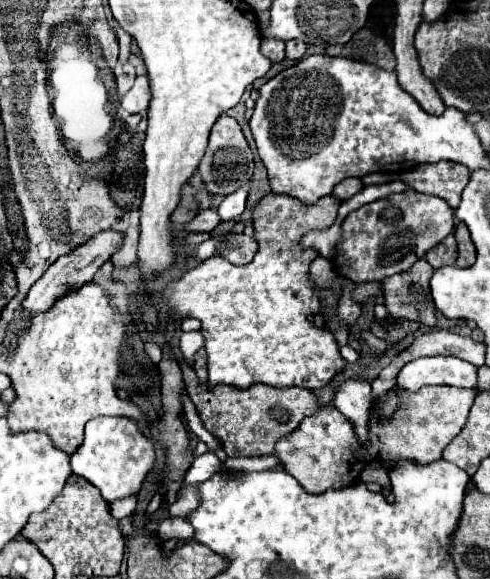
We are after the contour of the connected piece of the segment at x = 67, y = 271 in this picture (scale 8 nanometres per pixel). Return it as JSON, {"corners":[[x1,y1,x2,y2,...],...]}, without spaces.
{"corners":[[109,230,107,232,99,232,97,236,93,236,85,244,81,244,79,248,75,248,73,252,69,252,67,256,61,256,59,260,55,260,55,264,51,264,47,268,47,272,31,286,27,298,23,300,23,308,25,308,27,316,31,316,35,312,49,310,51,304,55,302,55,298,63,296,67,292,67,288,79,288,85,282,93,280,93,276,99,270,99,266,103,262,107,262,113,256,113,252,121,246,121,240,123,240,123,234,121,232,109,232]]}

